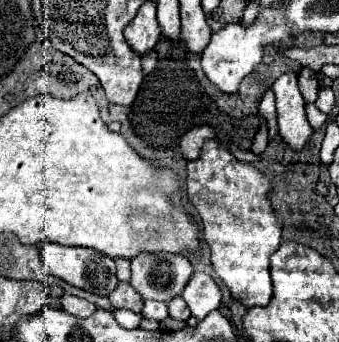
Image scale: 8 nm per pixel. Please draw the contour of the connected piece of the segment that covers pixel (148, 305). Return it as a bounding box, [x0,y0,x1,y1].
[143,300,169,322]

